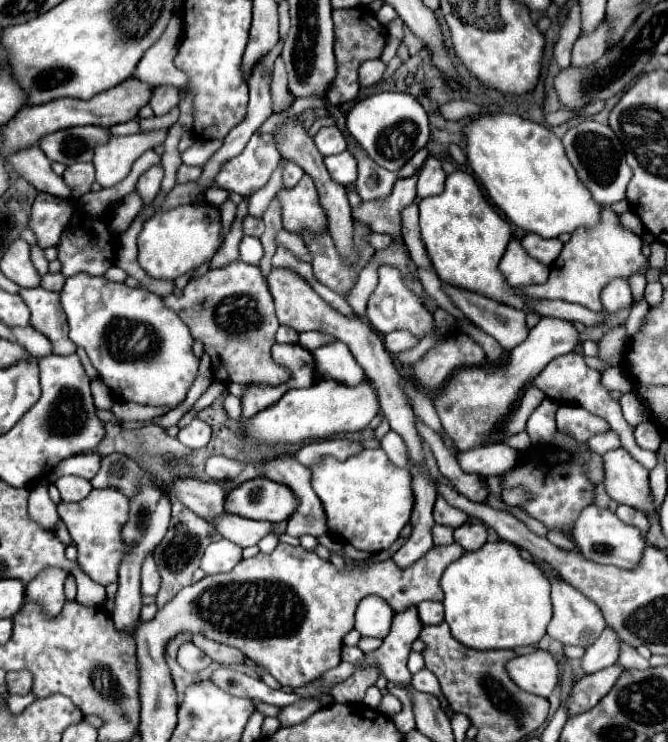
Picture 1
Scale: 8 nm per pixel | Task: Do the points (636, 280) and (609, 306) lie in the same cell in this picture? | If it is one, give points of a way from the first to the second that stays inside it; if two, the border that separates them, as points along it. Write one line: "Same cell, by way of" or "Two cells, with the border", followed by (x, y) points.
Two cells, with the border (628, 281), (633, 298), (631, 306)

